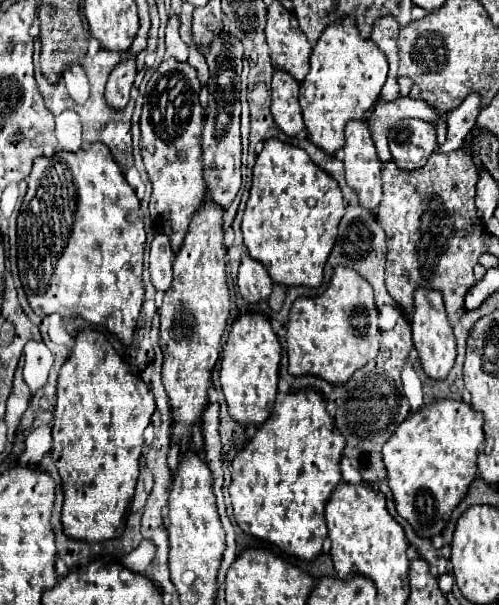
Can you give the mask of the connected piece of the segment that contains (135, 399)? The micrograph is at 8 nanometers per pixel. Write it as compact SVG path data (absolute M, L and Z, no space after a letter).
M91 329L79 331L69 359L59 371L57 403L53 417L53 459L63 479L63 531L71 539L97 543L119 537L127 519L133 491L139 475L139 457L143 451L143 431L155 411L155 399L141 375L135 373L113 349L103 333Z

